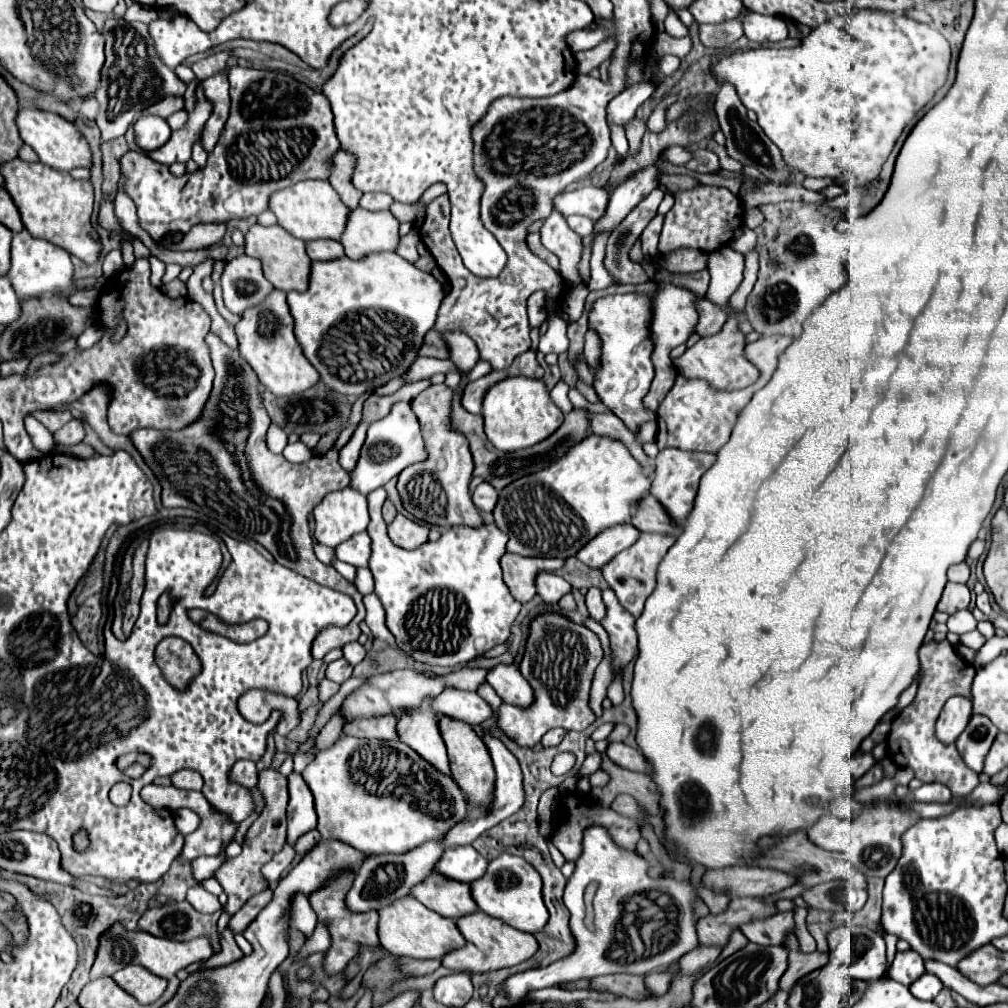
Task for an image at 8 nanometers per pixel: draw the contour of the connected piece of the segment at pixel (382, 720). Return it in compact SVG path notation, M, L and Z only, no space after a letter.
M393 715L385 717L371 717L371 719L355 719L345 725L345 733L353 737L367 737L367 739L383 739L383 741L399 741L397 737L397 719Z

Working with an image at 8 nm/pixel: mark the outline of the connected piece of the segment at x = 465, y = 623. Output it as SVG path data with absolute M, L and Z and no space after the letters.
M385 489L371 491L367 499L371 513L367 533L373 541L369 569L375 579L375 595L387 613L387 627L399 647L419 663L451 667L507 641L511 625L521 611L521 603L515 601L503 581L499 563L507 535L497 525L481 525L477 529L457 525L437 541L427 541L423 547L407 551L393 545L387 535L381 515L387 499Z

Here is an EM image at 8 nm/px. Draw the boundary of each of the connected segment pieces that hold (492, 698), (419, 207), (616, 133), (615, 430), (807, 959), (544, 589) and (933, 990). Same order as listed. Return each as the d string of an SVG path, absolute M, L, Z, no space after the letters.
M483 683L483 685L479 685L479 689L477 689L477 693L493 707L493 711L495 711L495 717L497 717L497 709L499 709L499 705L501 705L501 699L497 697L497 693L493 691L493 687L491 685L487 685L487 683Z
M417 201L417 203L413 203L413 205L403 205L403 203L393 203L391 205L391 213L397 217L397 221L415 221L415 217L419 215L419 213L425 213L427 211L427 205L425 203L421 203L421 201Z
M611 127L611 141L613 141L613 147L619 153L619 157L625 157L629 151L629 143L627 143L625 131L621 127Z
M593 413L591 415L591 429L593 429L591 433L595 433L595 435L607 435L611 439L621 441L643 467L653 471L653 467L649 465L649 457L643 451L643 445L637 441L637 435L633 435L633 431L627 429L627 425L617 415L613 415L613 413L603 413L603 415L597 413L595 415Z
M789 931L785 935L783 945L789 949L789 967L779 981L779 987L785 991L789 991L797 983L797 979L801 979L805 973L811 973L811 971L815 971L827 963L827 953L803 953L803 951L799 951L799 941L797 941L795 931Z
M539 573L537 575L537 593L543 597L543 601L547 605L557 605L563 595L571 593L571 589L573 587L555 573Z
M923 973L909 989L911 989L913 997L917 997L921 1001L933 1001L939 995L939 991L943 989L943 983L937 977L933 977L931 973Z

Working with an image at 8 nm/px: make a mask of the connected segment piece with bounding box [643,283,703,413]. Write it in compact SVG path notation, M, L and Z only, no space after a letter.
M657 283L659 285L659 293L653 301L653 321L651 321L651 333L655 339L655 353L653 353L653 365L655 365L655 381L651 385L651 393L647 393L644 397L644 405L652 411L657 413L661 399L667 397L673 381L677 379L677 369L673 369L673 361L669 357L669 351L677 345L687 343L687 339L695 333L697 327L697 301L701 301L703 297L689 291L689 289L681 289L669 283Z

